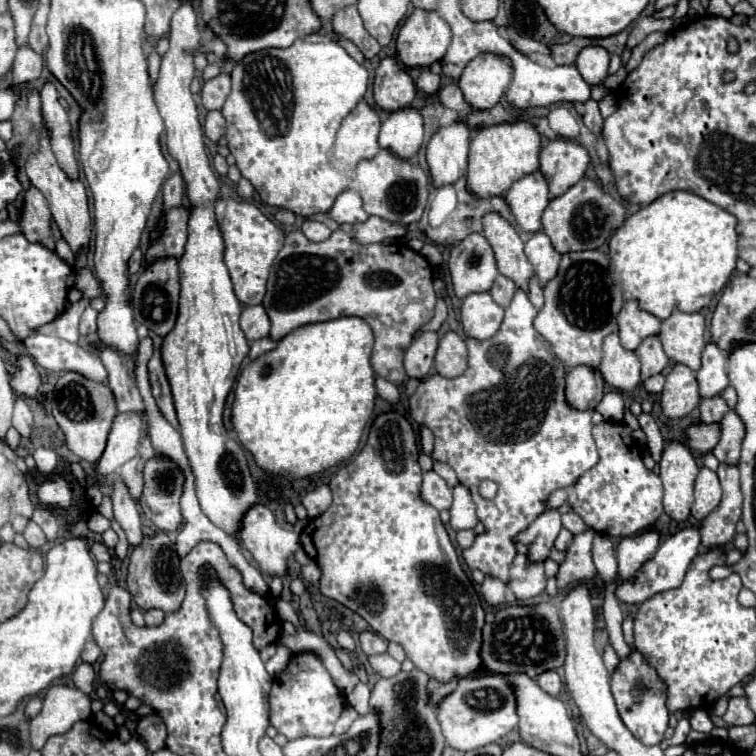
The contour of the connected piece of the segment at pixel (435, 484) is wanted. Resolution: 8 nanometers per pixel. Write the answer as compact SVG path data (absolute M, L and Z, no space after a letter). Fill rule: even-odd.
M432 470L424 472L424 482L422 482L420 494L436 510L446 510L452 504L452 488L448 488L448 484Z

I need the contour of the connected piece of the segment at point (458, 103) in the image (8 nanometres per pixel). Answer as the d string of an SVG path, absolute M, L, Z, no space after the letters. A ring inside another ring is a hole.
M446 84L446 86L442 86L442 88L438 90L438 100L440 100L442 106L456 110L460 116L466 116L466 114L472 110L472 108L466 104L466 100L464 100L464 96L462 96L462 92L460 92L460 88L458 88L456 84Z

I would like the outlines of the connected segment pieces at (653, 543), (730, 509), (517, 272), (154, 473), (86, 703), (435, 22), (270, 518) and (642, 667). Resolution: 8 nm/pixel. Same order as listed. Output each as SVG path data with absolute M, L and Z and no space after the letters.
M652 526L642 534L622 538L616 550L618 558L618 576L624 582L634 582L638 570L644 566L644 562L652 560L660 544L660 532Z
M720 464L718 478L724 490L722 502L714 512L710 512L702 524L702 546L704 548L720 548L728 544L736 534L736 522L742 516L742 492L740 492L740 474L736 466Z
M498 214L484 216L484 236L492 244L498 272L510 278L520 290L528 292L528 282L534 276L534 268L524 254L524 242L516 230Z
M156 456L146 464L140 508L146 522L150 522L156 530L174 532L182 524L182 484L184 474L174 462Z
M54 684L44 696L42 712L30 720L32 748L40 750L44 742L54 734L64 734L74 722L90 716L90 700L84 692L72 686Z
M414 10L402 24L396 38L398 60L408 66L430 66L442 60L452 40L448 22L436 12Z
M256 504L256 508L252 508L252 512L248 512L248 516L244 516L244 528L240 530L240 544L250 550L250 554L254 556L254 560L258 562L258 566L264 574L286 576L288 574L288 558L292 554L296 554L296 550L300 548L300 536L294 530L286 532L284 528L280 528L276 524L274 514L266 506Z
M632 650L630 658L622 658L620 668L612 674L612 694L626 728L646 746L660 744L668 728L668 708L666 708L666 686L656 674L656 670L640 656L638 650Z

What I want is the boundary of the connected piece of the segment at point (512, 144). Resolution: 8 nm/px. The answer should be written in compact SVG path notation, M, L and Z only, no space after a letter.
M530 122L498 124L476 130L468 156L468 190L480 198L504 194L516 180L538 170L538 154L540 134Z

